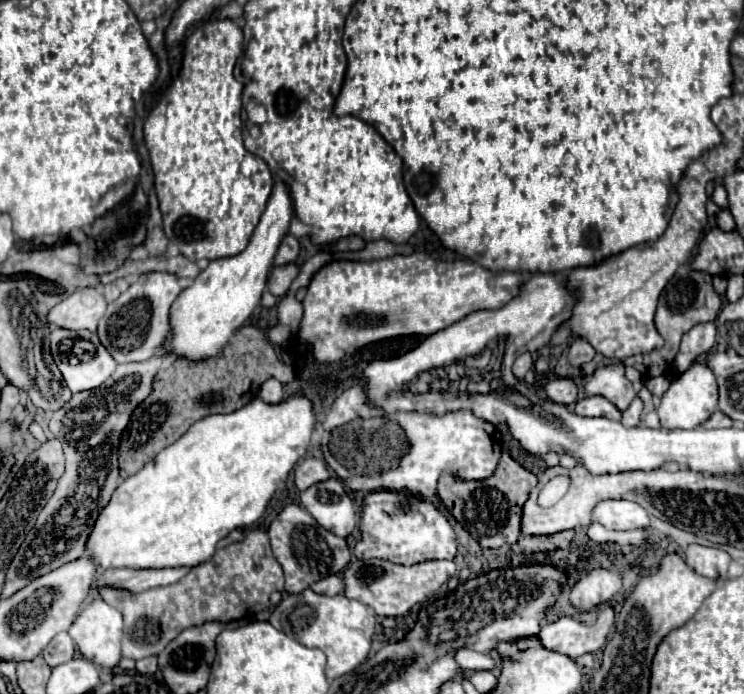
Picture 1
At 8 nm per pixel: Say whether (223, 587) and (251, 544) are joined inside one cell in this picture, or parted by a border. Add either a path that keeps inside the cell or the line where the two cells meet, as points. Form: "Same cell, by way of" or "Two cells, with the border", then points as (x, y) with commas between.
Same cell, by way of (239, 566)

